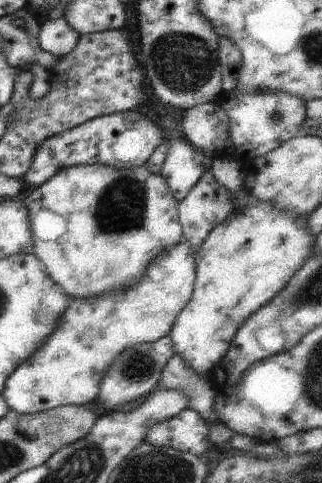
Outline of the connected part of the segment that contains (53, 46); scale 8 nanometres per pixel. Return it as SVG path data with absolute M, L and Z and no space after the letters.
M61 16L56 19L49 19L40 24L39 42L45 52L67 56L81 34L67 22L66 18Z

